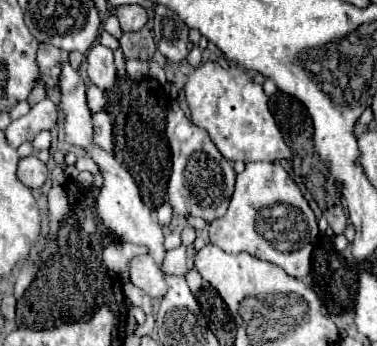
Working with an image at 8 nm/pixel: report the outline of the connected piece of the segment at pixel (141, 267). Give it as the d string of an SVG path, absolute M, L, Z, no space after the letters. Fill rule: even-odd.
M139 255L131 261L131 281L151 299L161 299L167 293L165 275L149 255Z

